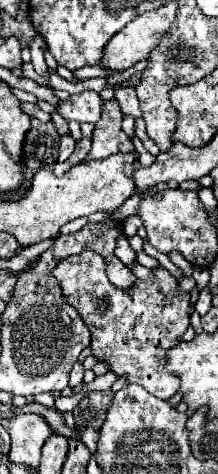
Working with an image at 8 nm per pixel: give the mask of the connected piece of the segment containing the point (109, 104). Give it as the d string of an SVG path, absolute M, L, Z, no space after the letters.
M116 99L104 101L104 111L102 111L100 121L94 127L92 149L90 149L88 157L86 157L86 161L90 161L90 159L106 159L106 157L110 157L114 153L136 153L136 147L134 147L132 139L122 131L122 111L120 111L120 105L118 105Z

